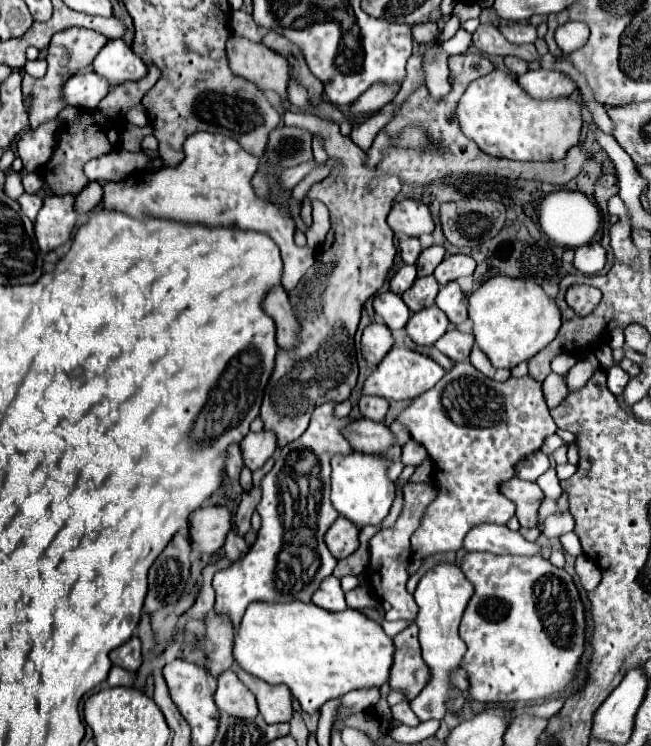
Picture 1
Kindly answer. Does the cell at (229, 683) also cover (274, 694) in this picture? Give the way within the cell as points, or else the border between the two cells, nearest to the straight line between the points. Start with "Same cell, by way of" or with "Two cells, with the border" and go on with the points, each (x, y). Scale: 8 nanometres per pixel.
Two cells, with the border (235, 667), (235, 672), (238, 674), (240, 681), (254, 694), (259, 714)

